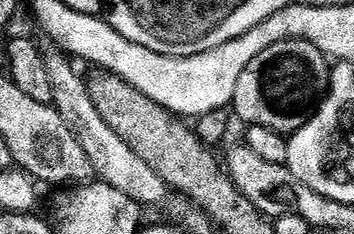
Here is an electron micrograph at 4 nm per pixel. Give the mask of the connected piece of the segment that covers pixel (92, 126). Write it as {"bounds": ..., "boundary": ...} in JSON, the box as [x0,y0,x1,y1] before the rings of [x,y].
{"bounds":[43,52,166,206],"boundary":[[[45,52],[43,58],[46,71],[50,71],[50,87],[54,87],[52,105],[60,112],[64,122],[71,127],[78,143],[82,143],[82,151],[86,151],[90,159],[93,174],[101,182],[109,184],[117,191],[122,191],[140,206],[144,206],[148,201],[163,201],[166,196],[164,181],[158,179],[158,175],[154,175],[152,168],[143,159],[138,159],[138,155],[134,155],[130,147],[126,147],[122,135],[115,133],[106,123],[106,119],[98,115],[98,107],[94,107],[90,99],[85,78],[83,76],[80,78],[76,74],[75,67],[72,66],[75,64],[63,52],[51,52]]]}

